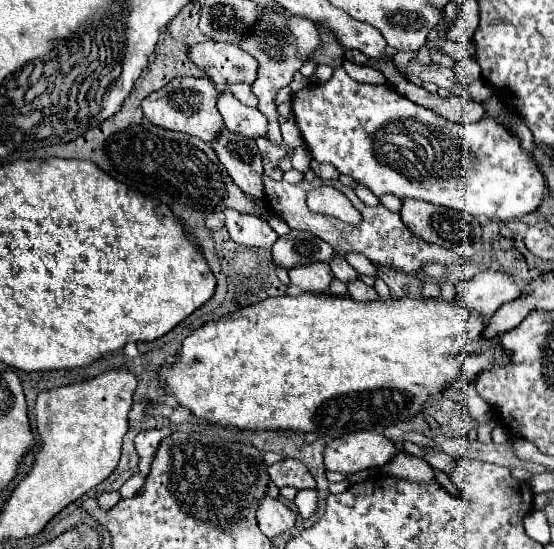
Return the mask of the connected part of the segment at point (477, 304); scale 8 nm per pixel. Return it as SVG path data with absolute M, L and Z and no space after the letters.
M482 271L474 277L468 277L456 285L458 295L464 297L464 303L470 311L490 319L504 303L522 295L524 283L518 285L510 275L500 271Z

